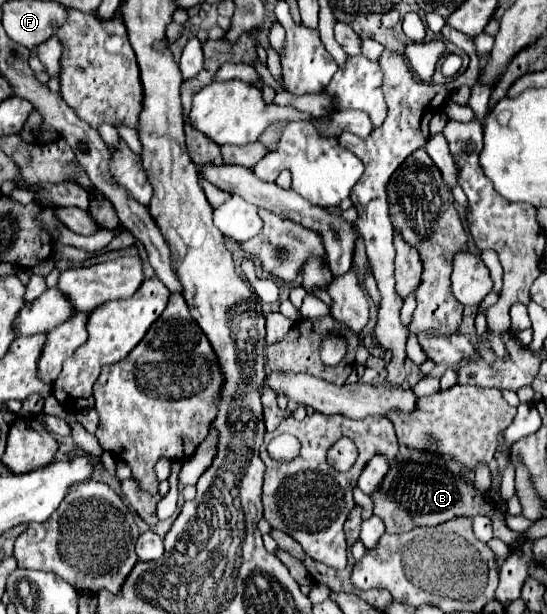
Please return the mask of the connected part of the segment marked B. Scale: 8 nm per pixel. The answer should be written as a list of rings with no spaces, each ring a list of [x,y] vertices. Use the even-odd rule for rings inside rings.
[[[415,450],[409,458],[403,458],[403,462],[395,462],[395,466],[387,472],[379,488],[371,494],[371,498],[375,500],[375,514],[381,516],[389,534],[409,532],[417,526],[439,526],[441,522],[447,522],[453,518],[461,518],[461,516],[473,518],[481,514],[481,516],[491,518],[493,534],[501,538],[505,544],[511,546],[517,538],[521,538],[521,534],[505,526],[499,510],[491,508],[491,504],[487,502],[485,492],[479,492],[471,480],[453,476],[443,466],[441,456],[433,452],[429,454],[427,450],[425,452]],[[415,474],[417,474],[417,480],[415,480]]]

